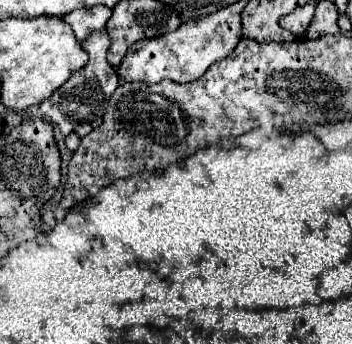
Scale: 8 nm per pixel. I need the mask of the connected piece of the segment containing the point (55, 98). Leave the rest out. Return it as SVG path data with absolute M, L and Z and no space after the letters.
M95 31L95 35L89 35L87 41L81 41L81 47L83 51L87 51L89 61L79 71L75 71L75 75L71 75L71 79L67 79L67 83L63 83L63 87L59 87L59 91L51 95L51 99L39 103L41 113L47 119L51 119L51 123L55 123L63 135L69 135L77 123L91 123L93 119L101 117L103 111L107 109L109 97L119 85L115 69L105 59L109 45L111 41L105 31Z

